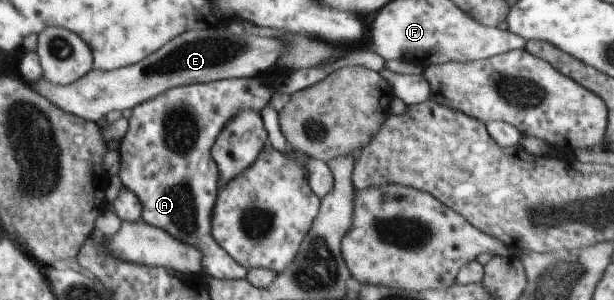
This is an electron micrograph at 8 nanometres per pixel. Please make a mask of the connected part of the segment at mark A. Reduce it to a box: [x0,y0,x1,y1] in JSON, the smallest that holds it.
[117,75,274,280]

